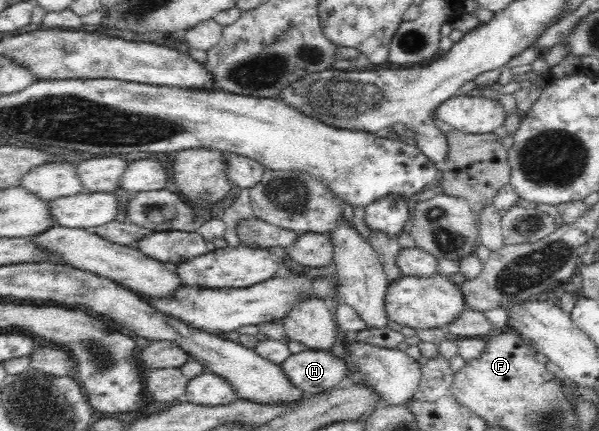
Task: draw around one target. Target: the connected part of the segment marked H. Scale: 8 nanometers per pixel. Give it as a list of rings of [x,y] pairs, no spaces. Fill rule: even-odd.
[[[307,349],[280,363],[287,379],[306,395],[321,394],[349,382],[343,358],[330,351]]]

